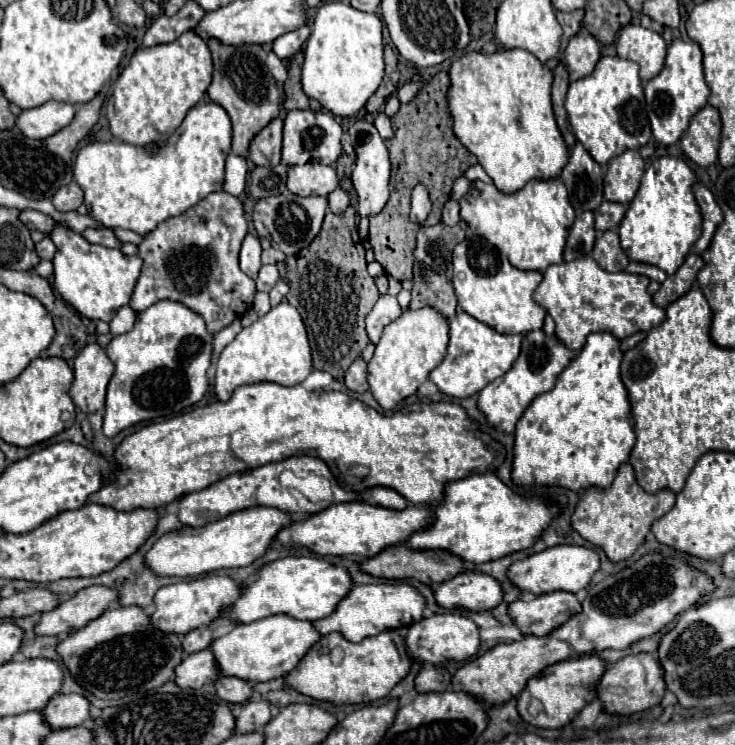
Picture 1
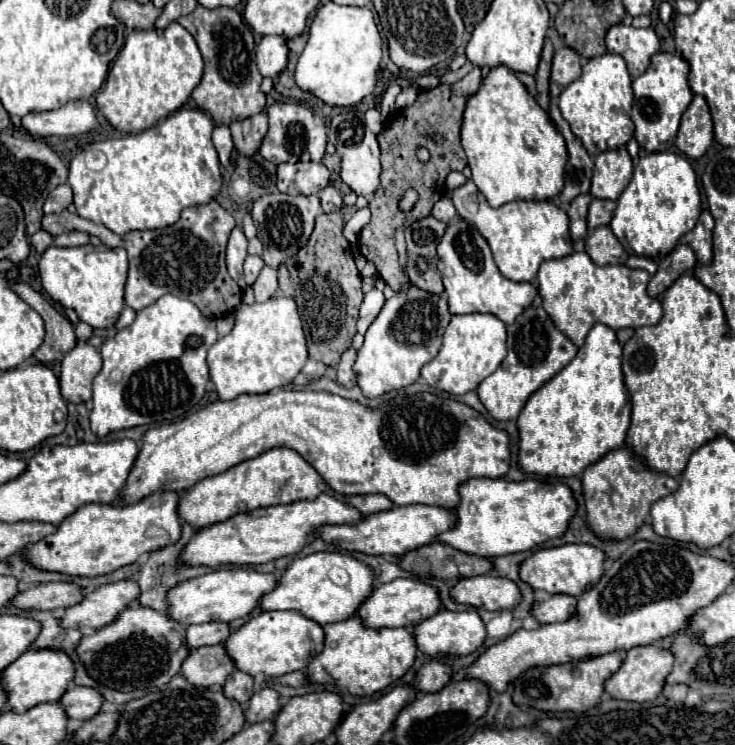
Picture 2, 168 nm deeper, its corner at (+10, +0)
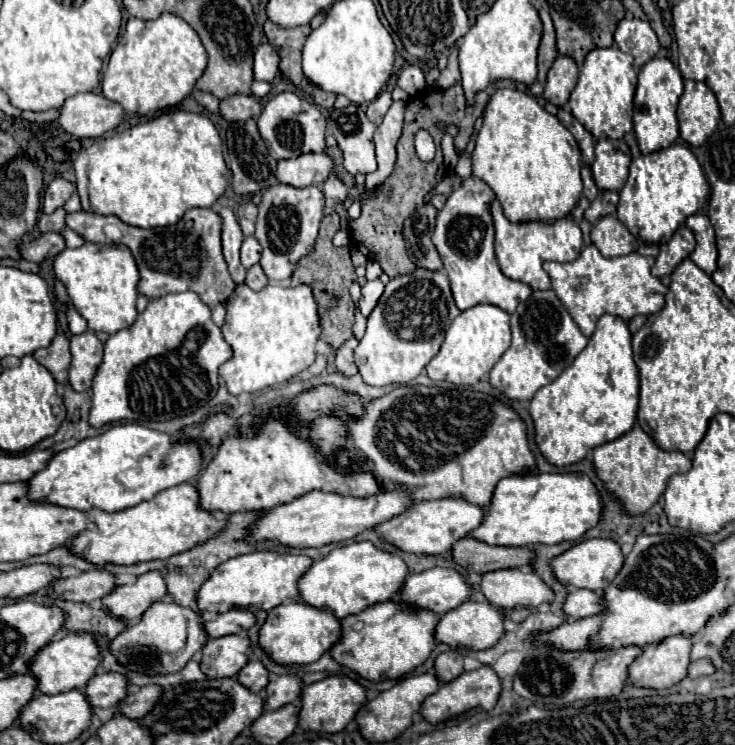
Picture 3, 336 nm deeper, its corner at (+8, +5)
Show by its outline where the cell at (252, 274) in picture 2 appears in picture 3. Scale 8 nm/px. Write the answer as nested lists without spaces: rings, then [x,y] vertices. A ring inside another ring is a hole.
[[[254,236],[244,238],[242,248],[240,248],[240,260],[242,260],[244,268],[250,268],[250,266],[258,264],[258,260],[260,260],[260,244],[258,244],[258,240]]]

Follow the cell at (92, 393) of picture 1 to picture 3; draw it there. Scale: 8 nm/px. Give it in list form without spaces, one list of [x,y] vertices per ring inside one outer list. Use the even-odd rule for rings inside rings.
[[[88,330],[70,338],[70,352],[72,352],[72,364],[68,382],[76,392],[86,392],[92,386],[98,366],[102,364],[104,346],[96,338],[96,334]]]

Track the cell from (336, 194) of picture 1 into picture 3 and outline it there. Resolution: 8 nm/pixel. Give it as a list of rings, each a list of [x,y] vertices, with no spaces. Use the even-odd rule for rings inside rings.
[[[330,176],[324,184],[322,184],[322,192],[328,200],[334,200],[334,202],[344,202],[346,196],[348,196],[348,188],[344,186],[344,182],[336,176]]]

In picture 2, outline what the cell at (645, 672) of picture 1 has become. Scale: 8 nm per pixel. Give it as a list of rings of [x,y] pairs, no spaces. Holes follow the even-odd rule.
[[[658,645],[634,647],[634,649],[628,651],[628,657],[620,665],[620,669],[604,681],[604,691],[612,699],[620,699],[620,701],[636,701],[636,703],[654,701],[660,695],[662,687],[664,687],[664,679],[670,673],[672,663],[674,663],[672,653],[666,651],[666,649],[660,649]]]

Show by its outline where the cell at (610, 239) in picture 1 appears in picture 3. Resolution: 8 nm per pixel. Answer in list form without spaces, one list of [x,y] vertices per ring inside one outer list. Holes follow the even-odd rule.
[[[604,216],[594,224],[592,242],[602,256],[624,256],[638,250],[638,238],[616,216]]]

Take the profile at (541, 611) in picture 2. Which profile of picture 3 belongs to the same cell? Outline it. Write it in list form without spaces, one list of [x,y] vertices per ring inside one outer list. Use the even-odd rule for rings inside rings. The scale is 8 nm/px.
[[[572,590],[564,602],[566,616],[578,620],[604,612],[604,598],[592,590]]]

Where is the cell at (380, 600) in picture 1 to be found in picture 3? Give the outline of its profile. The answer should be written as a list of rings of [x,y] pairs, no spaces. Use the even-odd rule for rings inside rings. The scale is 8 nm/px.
[[[430,568],[420,574],[410,574],[400,592],[402,602],[414,608],[432,610],[438,616],[470,600],[470,594],[470,584],[454,568]]]

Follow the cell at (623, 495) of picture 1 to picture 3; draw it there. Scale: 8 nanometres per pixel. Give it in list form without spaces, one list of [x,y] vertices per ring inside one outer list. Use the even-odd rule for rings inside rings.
[[[638,424],[626,432],[624,436],[606,442],[598,448],[594,448],[594,466],[598,472],[598,478],[604,480],[606,488],[624,502],[626,512],[628,514],[642,514],[646,510],[650,510],[658,498],[662,496],[662,492],[666,490],[668,480],[674,474],[680,472],[688,472],[688,468],[692,466],[690,458],[682,452],[668,452],[662,450],[654,444],[652,436],[648,436]]]

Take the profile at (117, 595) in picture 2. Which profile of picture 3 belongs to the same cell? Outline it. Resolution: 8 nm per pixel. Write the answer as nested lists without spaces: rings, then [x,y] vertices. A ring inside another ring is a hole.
[[[146,572],[142,576],[138,576],[136,584],[132,586],[118,586],[112,594],[108,594],[104,598],[104,608],[132,624],[136,622],[154,602],[160,602],[164,596],[168,596],[164,578],[160,576],[160,572]]]

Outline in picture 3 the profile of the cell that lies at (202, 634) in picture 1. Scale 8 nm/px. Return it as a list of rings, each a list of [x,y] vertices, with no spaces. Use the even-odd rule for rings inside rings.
[[[230,610],[220,614],[216,620],[206,622],[204,628],[210,638],[238,634],[240,630],[250,630],[256,624],[256,616],[250,610]]]

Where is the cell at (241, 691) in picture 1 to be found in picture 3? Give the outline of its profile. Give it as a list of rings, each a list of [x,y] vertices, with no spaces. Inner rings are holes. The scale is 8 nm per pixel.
[[[260,660],[248,662],[238,674],[238,682],[256,694],[260,694],[268,686],[268,678],[270,678],[270,672]]]

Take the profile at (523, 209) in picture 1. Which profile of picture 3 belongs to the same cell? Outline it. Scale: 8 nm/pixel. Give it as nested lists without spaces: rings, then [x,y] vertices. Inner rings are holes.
[[[498,200],[492,202],[492,216],[494,216],[494,228],[496,228],[496,260],[500,264],[502,274],[512,280],[520,280],[528,284],[532,290],[550,288],[550,278],[542,268],[544,262],[548,260],[572,262],[582,252],[582,232],[570,218],[556,220],[554,224],[544,224],[544,222],[512,224],[504,216]]]

